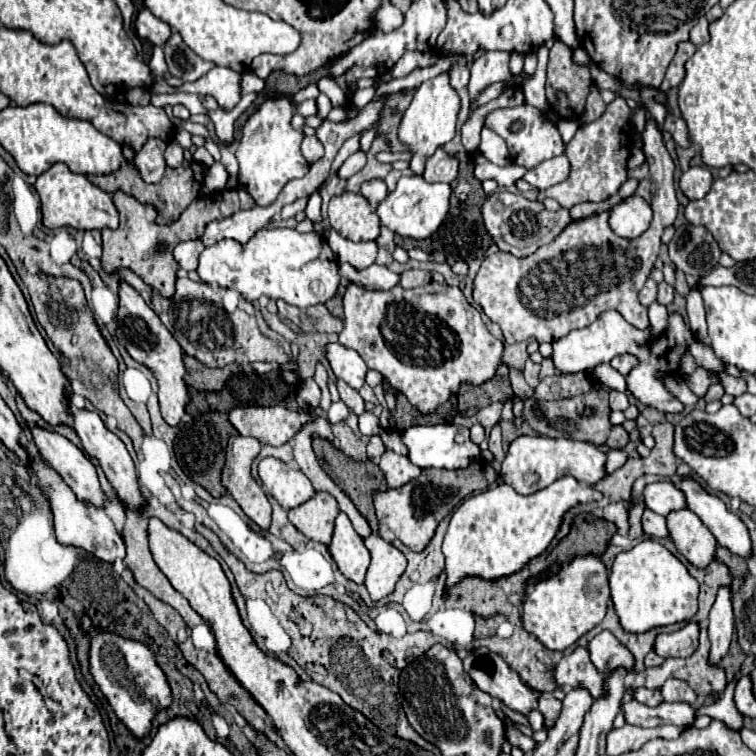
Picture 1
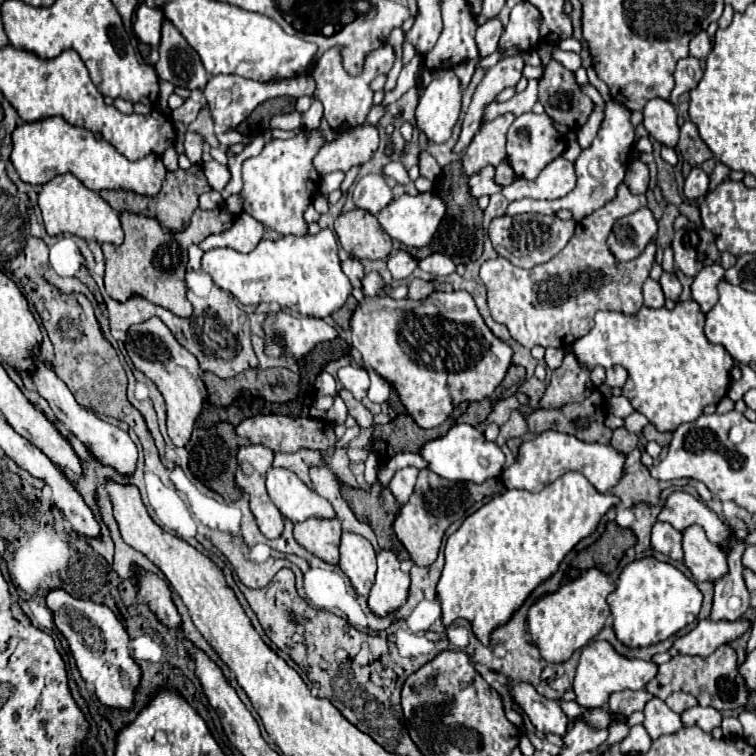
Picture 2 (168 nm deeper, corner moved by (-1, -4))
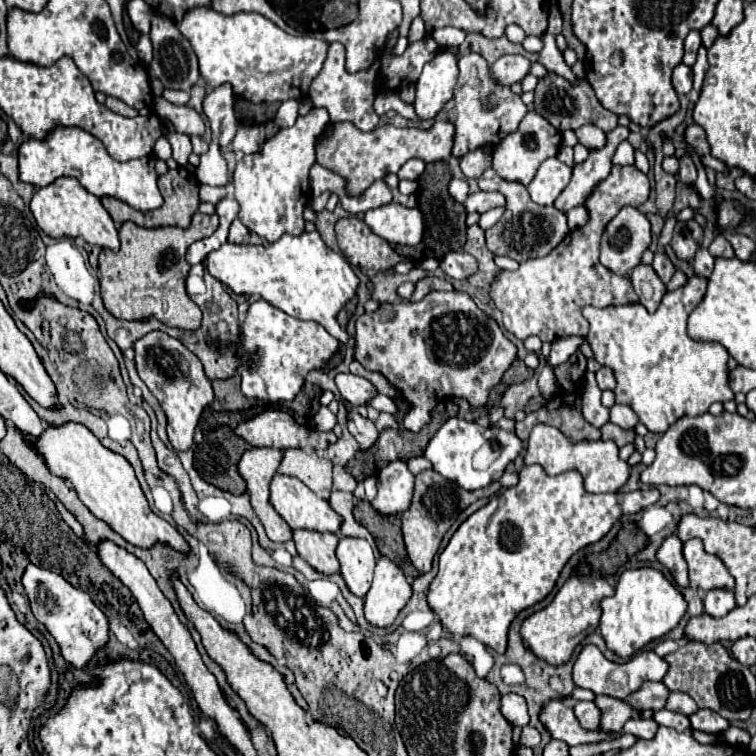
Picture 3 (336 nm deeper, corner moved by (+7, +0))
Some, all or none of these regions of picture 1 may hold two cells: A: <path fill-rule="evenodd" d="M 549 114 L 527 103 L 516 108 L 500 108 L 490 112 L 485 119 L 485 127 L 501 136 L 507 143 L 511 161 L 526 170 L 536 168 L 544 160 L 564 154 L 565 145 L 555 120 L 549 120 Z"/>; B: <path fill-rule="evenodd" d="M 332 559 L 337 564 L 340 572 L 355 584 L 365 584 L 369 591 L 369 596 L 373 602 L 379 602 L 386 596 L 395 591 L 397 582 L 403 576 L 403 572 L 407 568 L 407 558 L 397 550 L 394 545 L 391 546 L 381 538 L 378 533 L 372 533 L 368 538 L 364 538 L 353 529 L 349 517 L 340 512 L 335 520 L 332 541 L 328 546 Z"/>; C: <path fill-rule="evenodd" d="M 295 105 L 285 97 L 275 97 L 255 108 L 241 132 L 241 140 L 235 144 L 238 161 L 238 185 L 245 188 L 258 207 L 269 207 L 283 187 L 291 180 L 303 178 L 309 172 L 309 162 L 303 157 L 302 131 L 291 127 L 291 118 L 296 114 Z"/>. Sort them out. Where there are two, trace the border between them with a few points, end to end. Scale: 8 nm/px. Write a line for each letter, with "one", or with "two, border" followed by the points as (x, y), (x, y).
A: one
B: two, border (364, 539), (363, 543), (370, 554), (370, 562), (365, 573), (364, 583)
C: one

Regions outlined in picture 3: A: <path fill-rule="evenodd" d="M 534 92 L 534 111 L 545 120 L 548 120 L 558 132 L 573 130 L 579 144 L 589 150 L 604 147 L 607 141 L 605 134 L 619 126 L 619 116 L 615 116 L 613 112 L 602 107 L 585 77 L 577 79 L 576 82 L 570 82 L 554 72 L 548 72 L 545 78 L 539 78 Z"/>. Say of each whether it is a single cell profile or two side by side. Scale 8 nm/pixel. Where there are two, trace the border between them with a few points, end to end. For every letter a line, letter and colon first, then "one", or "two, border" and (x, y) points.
A: two, border (574, 131), (581, 125), (593, 123), (605, 133)

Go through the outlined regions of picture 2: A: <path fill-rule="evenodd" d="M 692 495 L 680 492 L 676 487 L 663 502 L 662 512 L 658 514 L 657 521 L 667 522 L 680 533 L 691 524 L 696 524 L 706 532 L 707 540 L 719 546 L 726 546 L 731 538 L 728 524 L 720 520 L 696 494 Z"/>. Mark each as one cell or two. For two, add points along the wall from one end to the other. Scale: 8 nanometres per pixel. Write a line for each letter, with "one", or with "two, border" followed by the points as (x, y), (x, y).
A: one

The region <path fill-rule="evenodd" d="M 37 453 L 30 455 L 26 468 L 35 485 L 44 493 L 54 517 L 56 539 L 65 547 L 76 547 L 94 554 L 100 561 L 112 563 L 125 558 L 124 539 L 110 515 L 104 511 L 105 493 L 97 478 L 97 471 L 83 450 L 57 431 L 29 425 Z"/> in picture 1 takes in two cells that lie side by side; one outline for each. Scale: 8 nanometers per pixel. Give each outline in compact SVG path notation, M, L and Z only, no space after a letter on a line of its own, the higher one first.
M31 424L29 428L31 428L31 434L33 434L33 441L37 445L37 454L40 455L41 459L45 460L45 463L49 463L49 466L54 468L63 477L63 480L73 490L77 499L89 502L93 506L97 506L97 508L104 509L104 504L106 504L105 493L103 493L97 478L95 466L87 458L86 453L77 448L73 442L67 440L65 436L62 436L57 431L46 430L45 428L41 428L41 426L37 426L37 424Z
M37 453L30 455L30 462L26 465L26 468L35 485L44 493L50 504L54 517L56 539L60 544L65 547L69 547L68 544L71 544L71 549L76 547L84 549L86 552L94 554L100 561L105 561L105 563L111 564L118 558L125 558L126 552L122 532L114 526L114 522L110 520L110 515L107 515L104 509L77 499L63 477L54 468L51 468L49 463L45 463L45 460L41 459Z

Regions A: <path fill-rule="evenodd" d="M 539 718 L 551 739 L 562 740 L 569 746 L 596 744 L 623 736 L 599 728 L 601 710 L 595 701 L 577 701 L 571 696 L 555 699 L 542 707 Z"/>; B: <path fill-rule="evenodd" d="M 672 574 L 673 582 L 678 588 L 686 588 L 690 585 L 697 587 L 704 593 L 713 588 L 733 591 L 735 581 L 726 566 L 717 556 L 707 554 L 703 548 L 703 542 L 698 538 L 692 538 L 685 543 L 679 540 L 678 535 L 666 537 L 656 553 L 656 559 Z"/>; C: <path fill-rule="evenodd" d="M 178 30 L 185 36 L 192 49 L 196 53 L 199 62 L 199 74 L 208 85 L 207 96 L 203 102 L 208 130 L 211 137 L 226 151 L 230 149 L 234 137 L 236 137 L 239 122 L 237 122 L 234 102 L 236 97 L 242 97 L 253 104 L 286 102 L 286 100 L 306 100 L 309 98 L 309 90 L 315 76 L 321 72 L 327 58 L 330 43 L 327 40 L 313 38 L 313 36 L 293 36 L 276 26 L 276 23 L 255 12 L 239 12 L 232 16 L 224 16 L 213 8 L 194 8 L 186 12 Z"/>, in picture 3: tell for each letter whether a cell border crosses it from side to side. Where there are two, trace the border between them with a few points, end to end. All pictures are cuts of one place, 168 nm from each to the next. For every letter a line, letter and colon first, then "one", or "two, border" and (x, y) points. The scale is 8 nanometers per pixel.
A: two, border (576, 700), (573, 705), (573, 712), (578, 721), (588, 729), (598, 728)
B: two, border (683, 543), (682, 554), (688, 568), (688, 578), (691, 584)
C: two, border (210, 89), (226, 83), (232, 89), (235, 97)

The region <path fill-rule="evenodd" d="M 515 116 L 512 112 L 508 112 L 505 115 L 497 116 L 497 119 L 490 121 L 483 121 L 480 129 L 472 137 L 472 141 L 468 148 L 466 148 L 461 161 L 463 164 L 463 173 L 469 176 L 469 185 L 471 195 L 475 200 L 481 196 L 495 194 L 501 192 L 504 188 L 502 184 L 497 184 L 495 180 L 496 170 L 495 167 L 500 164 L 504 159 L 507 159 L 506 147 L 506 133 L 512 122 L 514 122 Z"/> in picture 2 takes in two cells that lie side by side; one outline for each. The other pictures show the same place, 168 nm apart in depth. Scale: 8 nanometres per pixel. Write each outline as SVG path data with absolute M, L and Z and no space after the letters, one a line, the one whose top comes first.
M508 112L497 116L497 119L483 121L461 158L463 173L472 177L474 173L481 171L481 168L497 167L507 159L506 133L514 119L514 114Z
M489 166L481 168L481 171L476 172L472 177L469 177L470 192L474 201L481 196L488 195L489 197L491 194L503 190L504 186L496 183L495 176L495 167Z

